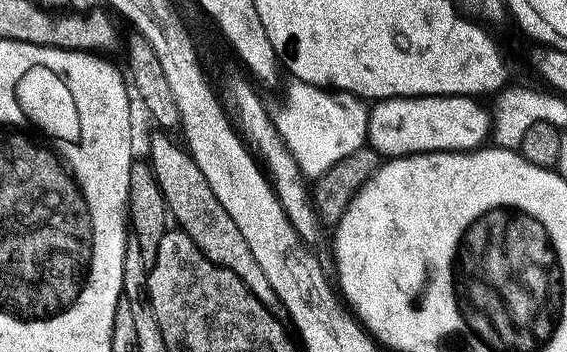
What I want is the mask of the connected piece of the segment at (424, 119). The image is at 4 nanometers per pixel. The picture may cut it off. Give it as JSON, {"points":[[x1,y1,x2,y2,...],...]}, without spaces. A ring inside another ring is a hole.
{"points":[[394,97,391,101,380,101,373,106,368,117,368,145,376,150,379,158,414,157,417,153,473,153,485,146,490,137,490,113,472,97]]}

